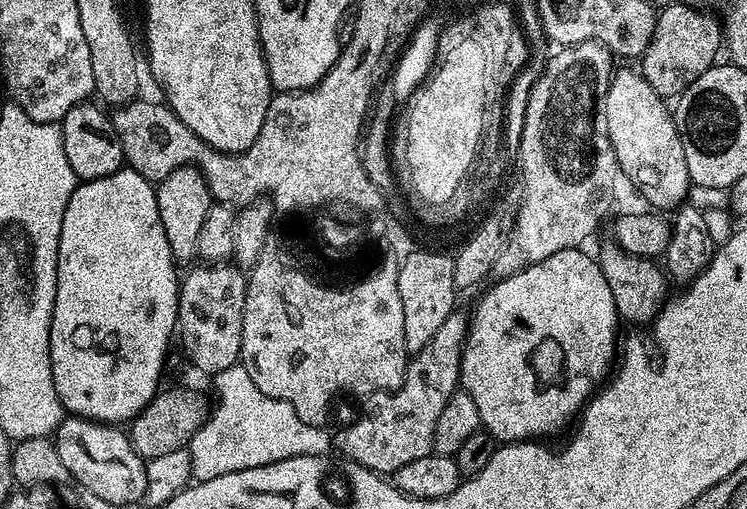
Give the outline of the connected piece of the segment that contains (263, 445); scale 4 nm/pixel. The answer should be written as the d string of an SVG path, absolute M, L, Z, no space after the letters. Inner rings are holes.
M237 364L234 367L228 367L224 371L215 373L213 380L214 386L216 388L216 400L214 396L214 405L208 415L207 420L205 420L203 426L201 426L199 430L195 432L195 436L191 439L188 447L191 454L191 468L193 479L195 481L212 481L216 477L221 477L222 474L241 472L242 470L246 469L256 469L258 466L270 465L274 462L284 461L286 458L326 455L325 453L329 450L330 444L332 442L329 434L324 432L326 430L322 429L319 425L306 424L302 422L301 418L299 418L297 414L297 411L294 410L294 408L290 406L289 403L282 402L280 399L270 398L269 395L263 394L262 390L258 389L258 386L254 385L254 380L250 378L249 372L244 368L242 364Z

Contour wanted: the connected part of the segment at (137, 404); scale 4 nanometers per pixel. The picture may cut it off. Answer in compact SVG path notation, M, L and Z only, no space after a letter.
M125 166L119 172L110 174L106 178L98 178L97 180L86 180L77 183L75 190L70 194L70 198L66 202L66 214L62 214L62 234L58 242L58 294L56 295L56 305L54 306L54 314L52 315L52 325L50 326L50 362L52 363L52 373L54 374L54 386L58 390L58 398L61 404L71 415L83 416L85 420L95 420L113 426L123 425L125 422L130 422L136 417L140 411L152 401L152 397L156 395L160 384L160 371L164 368L164 355L168 352L168 343L174 340L174 333L178 328L178 317L180 314L180 284L178 283L178 276L176 280L176 271L178 265L172 258L172 251L170 250L170 242L166 242L166 230L162 230L162 218L158 214L158 202L156 201L156 190L153 185L148 183L146 178L142 178L131 168Z

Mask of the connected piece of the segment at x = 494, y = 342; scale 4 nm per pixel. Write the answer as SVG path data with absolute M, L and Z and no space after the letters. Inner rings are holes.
M580 248L562 250L534 266L530 266L525 272L516 272L512 276L505 276L495 281L496 285L481 298L476 304L476 317L473 315L468 322L468 339L464 341L464 353L460 363L460 384L463 391L474 398L474 406L478 406L480 423L489 434L495 436L500 442L515 442L518 440L536 440L548 438L551 432L560 432L568 423L579 417L583 407L592 399L594 393L609 379L614 368L614 361L618 356L618 340L616 344L616 320L618 313L612 285L604 277L599 263L592 260Z

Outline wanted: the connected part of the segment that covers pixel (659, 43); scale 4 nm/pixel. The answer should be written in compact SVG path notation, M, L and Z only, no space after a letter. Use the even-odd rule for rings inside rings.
M666 5L659 9L650 46L642 57L642 74L662 98L679 97L694 78L717 63L716 55L722 52L724 42L723 29L721 21L716 21L710 13L690 5Z

